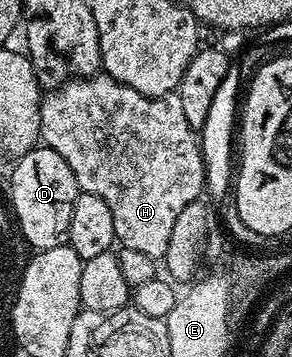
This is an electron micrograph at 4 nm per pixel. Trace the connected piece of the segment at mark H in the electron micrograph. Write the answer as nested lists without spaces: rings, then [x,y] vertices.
[[[105,74],[83,76],[67,80],[43,95],[40,126],[41,143],[68,162],[79,189],[104,198],[108,210],[112,210],[115,241],[123,248],[162,258],[180,210],[202,196],[206,183],[200,136],[188,126],[180,98],[176,94],[145,96]]]

